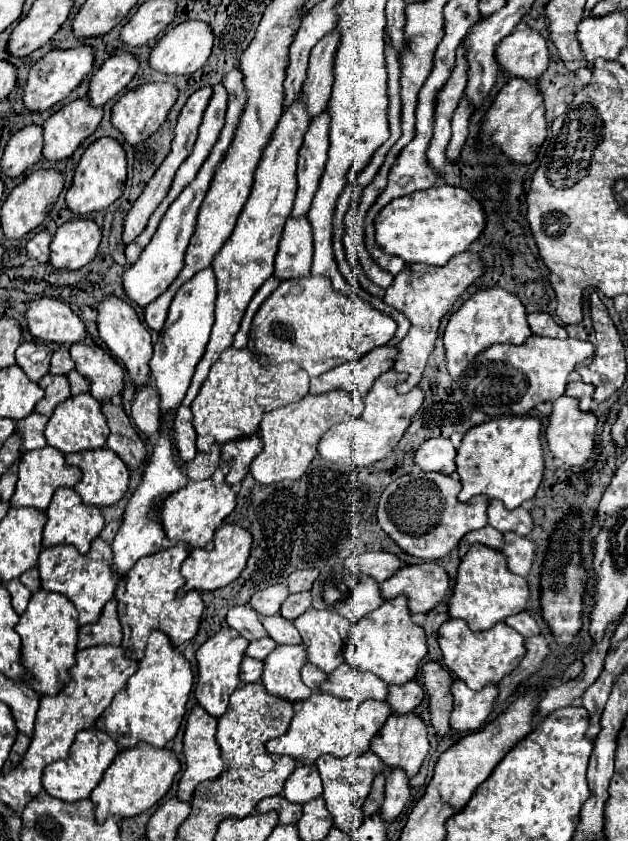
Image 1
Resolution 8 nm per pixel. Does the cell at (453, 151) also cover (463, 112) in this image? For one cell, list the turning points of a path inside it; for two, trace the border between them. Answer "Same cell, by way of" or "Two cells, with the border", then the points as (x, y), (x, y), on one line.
Same cell, by way of (459, 132)

